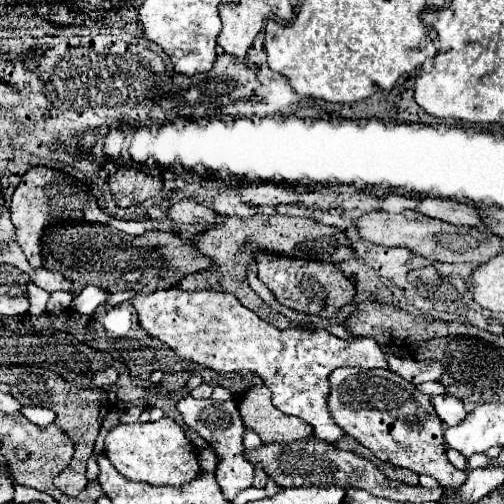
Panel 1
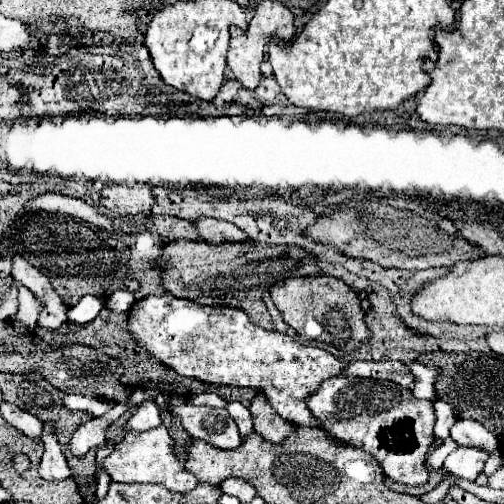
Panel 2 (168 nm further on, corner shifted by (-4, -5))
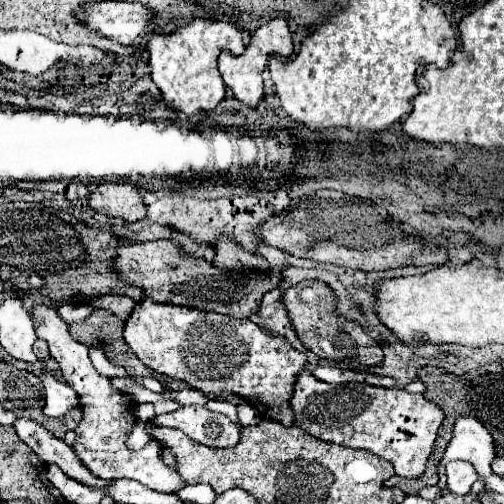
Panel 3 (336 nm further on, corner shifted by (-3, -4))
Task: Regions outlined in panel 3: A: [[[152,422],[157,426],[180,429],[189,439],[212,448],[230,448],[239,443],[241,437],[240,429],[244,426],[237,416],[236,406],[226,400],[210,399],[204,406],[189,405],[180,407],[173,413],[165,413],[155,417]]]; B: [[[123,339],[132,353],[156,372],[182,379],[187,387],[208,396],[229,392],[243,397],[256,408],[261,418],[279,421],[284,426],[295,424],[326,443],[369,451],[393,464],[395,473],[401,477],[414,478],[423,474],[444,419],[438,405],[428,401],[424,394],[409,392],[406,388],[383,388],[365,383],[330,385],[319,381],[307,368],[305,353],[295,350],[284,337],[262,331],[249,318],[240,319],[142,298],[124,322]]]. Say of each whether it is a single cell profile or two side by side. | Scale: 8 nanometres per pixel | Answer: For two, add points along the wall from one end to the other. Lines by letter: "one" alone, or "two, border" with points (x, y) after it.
A: two, border (204, 406), (226, 415), (236, 424), (239, 430)
B: two, border (307, 368), (296, 377), (293, 383), (289, 404), (293, 413), (294, 423)

